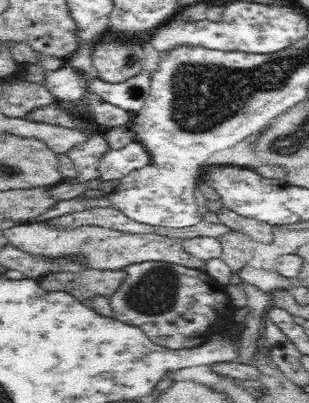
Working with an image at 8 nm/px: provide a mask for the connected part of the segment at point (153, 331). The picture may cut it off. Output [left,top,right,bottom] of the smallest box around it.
[109,262,226,350]

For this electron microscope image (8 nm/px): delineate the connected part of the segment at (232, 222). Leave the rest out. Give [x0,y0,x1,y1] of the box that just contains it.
[216,207,275,244]

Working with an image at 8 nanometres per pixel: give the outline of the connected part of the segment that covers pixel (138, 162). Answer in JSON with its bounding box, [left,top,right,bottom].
[97,141,149,181]

